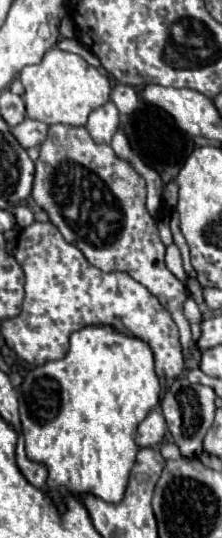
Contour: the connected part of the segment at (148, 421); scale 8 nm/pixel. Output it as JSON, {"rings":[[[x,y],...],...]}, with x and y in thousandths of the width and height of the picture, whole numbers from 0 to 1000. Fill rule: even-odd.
{"rings":[[[689,760],[626,790],[617,797],[617,827],[626,831],[698,831],[743,816],[752,805],[752,790],[743,790],[743,775],[734,768],[716,768],[707,760]]]}

